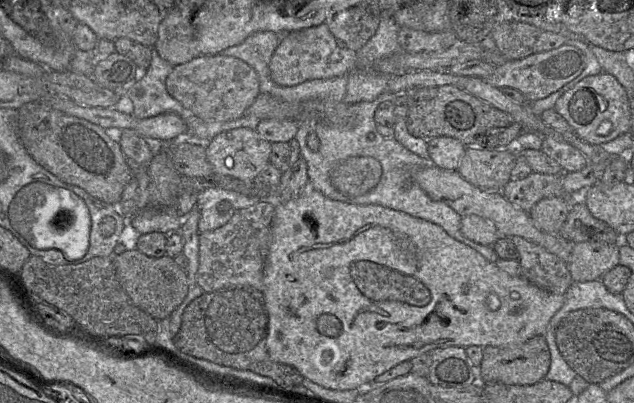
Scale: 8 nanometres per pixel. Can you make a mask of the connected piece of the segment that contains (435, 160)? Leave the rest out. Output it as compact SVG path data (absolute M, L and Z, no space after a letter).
M439 136L428 141L429 158L434 165L445 170L457 170L466 146L453 137Z

